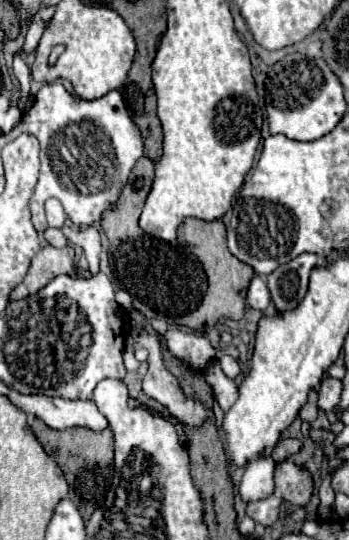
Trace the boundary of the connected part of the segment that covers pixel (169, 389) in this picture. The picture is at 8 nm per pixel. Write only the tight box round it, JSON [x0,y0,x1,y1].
[127,335,209,427]

